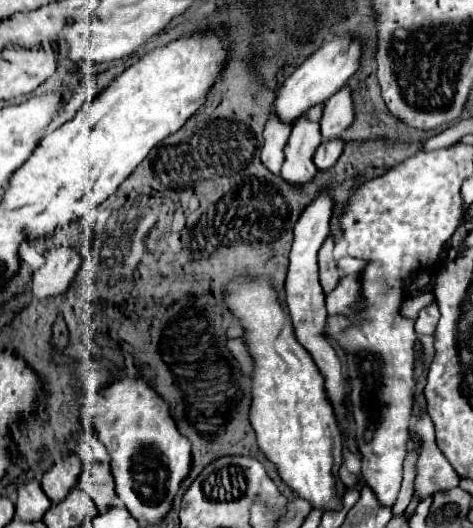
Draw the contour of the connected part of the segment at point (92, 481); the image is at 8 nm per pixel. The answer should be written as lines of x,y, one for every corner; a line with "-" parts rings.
93,462
93,466
81,474
79,488
83,488
85,492
91,494
99,512
107,510
115,498
115,486
113,486
113,476
111,476
109,464

